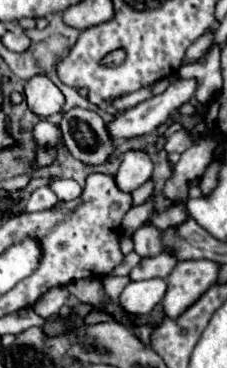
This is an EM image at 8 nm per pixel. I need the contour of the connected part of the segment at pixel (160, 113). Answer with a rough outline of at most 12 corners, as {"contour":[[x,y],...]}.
{"contour":[[196,78],[174,80],[110,122],[112,138],[166,124],[194,98]]}

